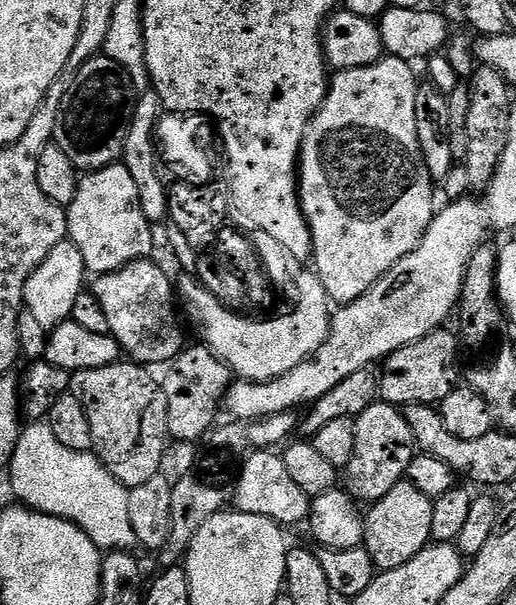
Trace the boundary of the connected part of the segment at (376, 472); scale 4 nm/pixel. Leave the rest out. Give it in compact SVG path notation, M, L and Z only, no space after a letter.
M375 402L372 406L368 406L368 410L364 410L364 414L356 417L354 425L356 426L356 446L352 453L352 462L348 462L344 470L344 480L346 476L344 488L353 500L369 506L380 498L384 498L384 494L388 494L392 486L401 484L407 479L406 471L416 455L416 445L412 429L408 427L406 421L406 413L396 404Z

